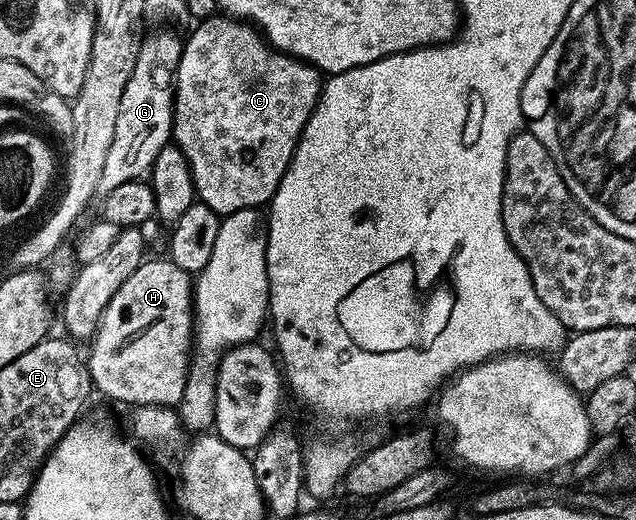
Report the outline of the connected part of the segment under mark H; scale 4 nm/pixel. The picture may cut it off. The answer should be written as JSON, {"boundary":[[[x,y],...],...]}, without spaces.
{"boundary":[[[164,257],[142,262],[123,288],[111,296],[111,304],[99,320],[99,328],[87,350],[89,374],[93,377],[96,393],[106,394],[117,402],[130,402],[130,407],[171,406],[181,401],[189,377],[191,351],[195,345],[195,315],[193,313],[193,287],[191,276],[183,268]]]}

